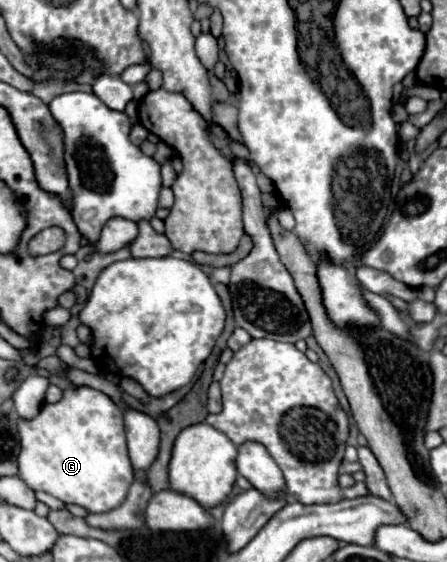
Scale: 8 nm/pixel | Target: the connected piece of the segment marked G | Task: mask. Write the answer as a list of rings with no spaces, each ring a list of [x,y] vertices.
[[[90,387],[66,389],[58,403],[46,403],[32,421],[18,419],[20,445],[18,475],[34,491],[46,491],[64,503],[76,503],[88,513],[120,507],[134,481],[126,451],[124,413],[114,401]]]

